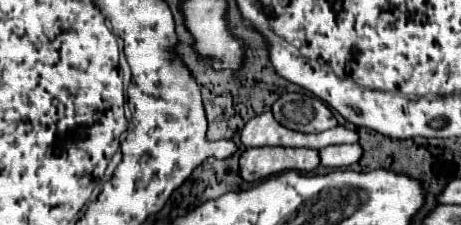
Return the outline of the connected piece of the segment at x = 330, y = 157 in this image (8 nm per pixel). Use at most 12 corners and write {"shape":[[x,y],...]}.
{"shape":[[359,144],[327,146],[321,162],[327,168],[345,168],[361,160]]}

